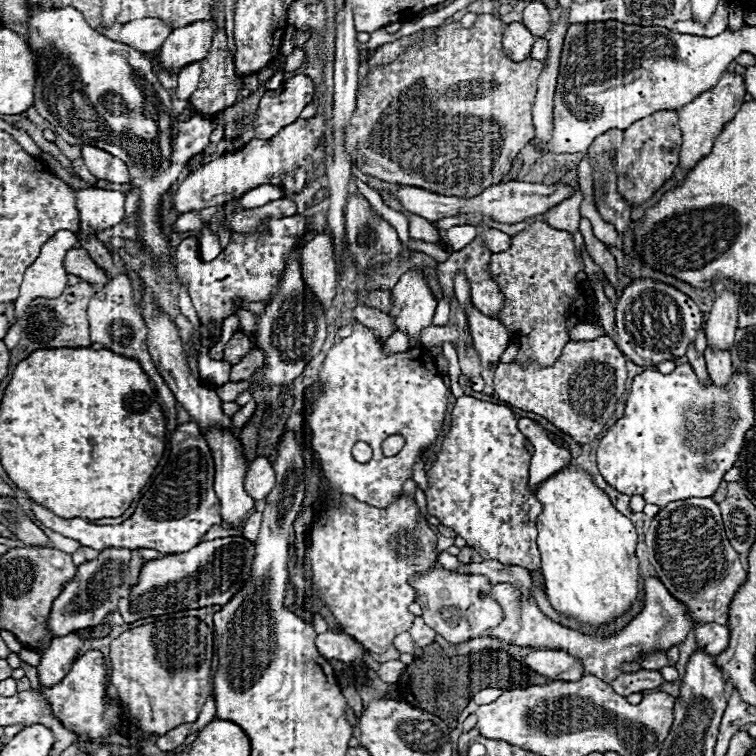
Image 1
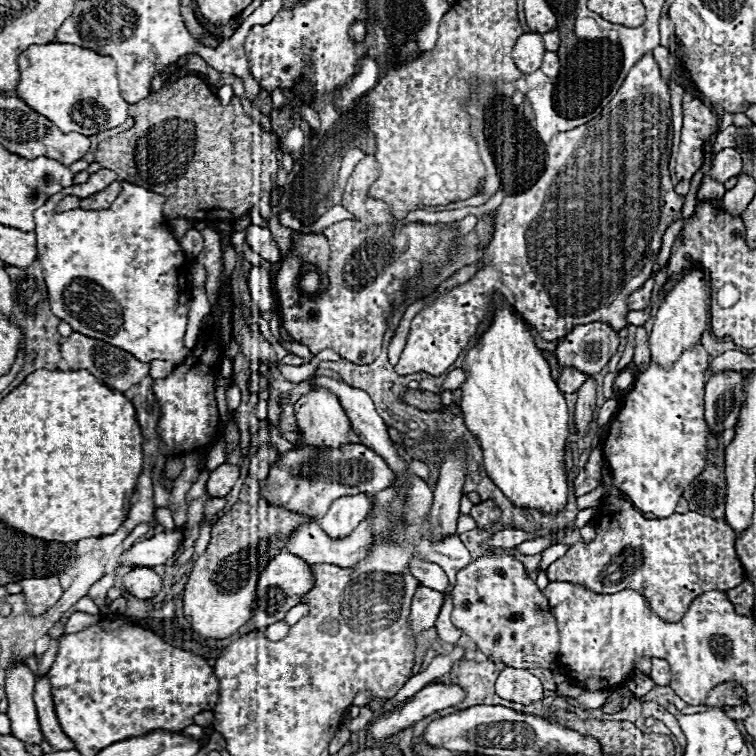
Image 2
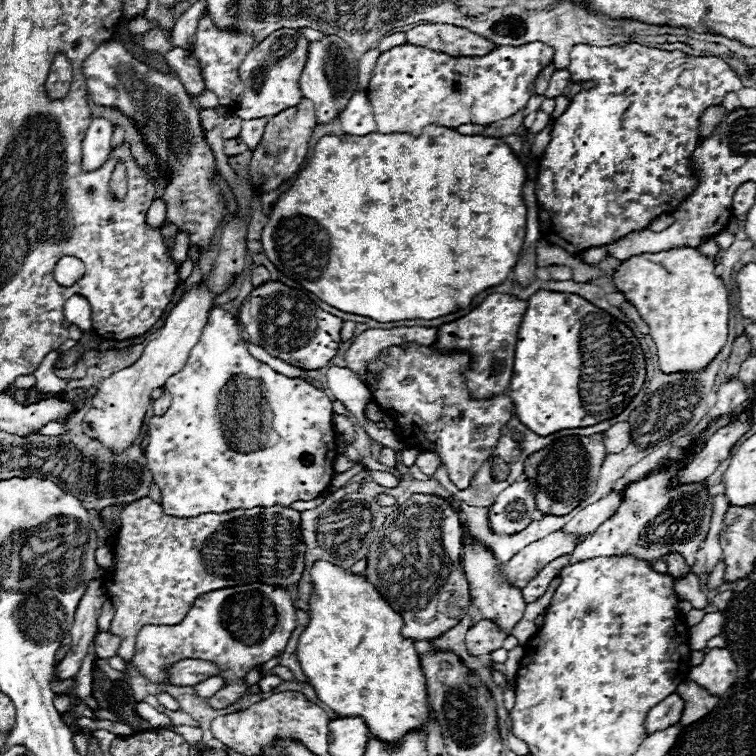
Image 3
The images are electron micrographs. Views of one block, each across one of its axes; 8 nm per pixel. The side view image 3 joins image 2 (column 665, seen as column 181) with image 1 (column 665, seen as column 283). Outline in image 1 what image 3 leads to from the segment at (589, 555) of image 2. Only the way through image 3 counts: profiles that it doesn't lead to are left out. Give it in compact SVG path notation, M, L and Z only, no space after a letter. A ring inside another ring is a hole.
M688 498L684 502L670 502L654 516L644 536L644 542L648 546L648 560L654 566L658 578L662 580L662 584L668 588L668 592L674 598L678 598L680 602L688 606L694 620L706 622L706 624L716 622L726 626L730 602L734 594L738 592L738 588L744 584L746 572L740 564L738 552L732 548L732 544L726 538L718 504L712 498Z

